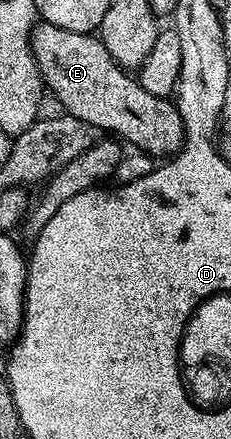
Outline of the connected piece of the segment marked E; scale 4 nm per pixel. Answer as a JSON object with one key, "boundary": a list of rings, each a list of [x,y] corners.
{"boundary":[[[40,21],[28,32],[28,43],[40,70],[40,79],[50,95],[64,106],[61,108],[67,114],[78,117],[78,121],[86,121],[86,125],[94,125],[101,133],[111,133],[121,140],[126,139],[132,144],[130,146],[153,157],[171,156],[183,146],[184,118],[177,104],[175,107],[173,100],[146,91],[135,76],[130,77],[131,74],[125,68],[117,65],[114,57],[110,57],[106,45],[95,34],[62,29],[58,25]]]}

